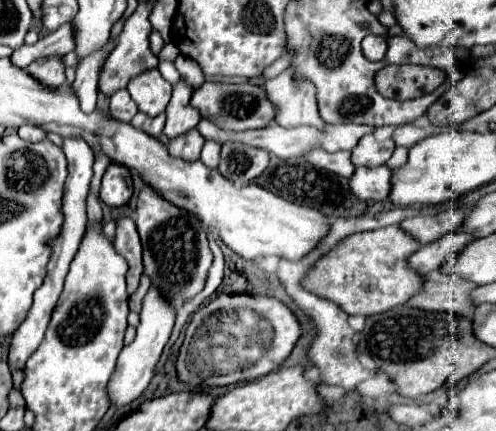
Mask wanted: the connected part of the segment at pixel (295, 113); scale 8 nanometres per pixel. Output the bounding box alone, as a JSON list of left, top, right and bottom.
[263,68,325,130]

